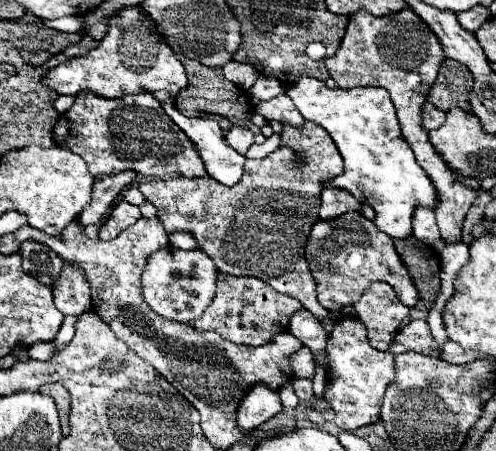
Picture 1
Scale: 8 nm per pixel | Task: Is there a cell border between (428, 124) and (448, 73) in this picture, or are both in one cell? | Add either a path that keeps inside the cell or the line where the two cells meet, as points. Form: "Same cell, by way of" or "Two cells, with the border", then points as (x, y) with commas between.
Two cells, with the border (426, 101), (431, 102), (433, 106), (436, 106), (437, 108), (439, 108), (439, 110), (443, 110), (443, 112), (446, 113)

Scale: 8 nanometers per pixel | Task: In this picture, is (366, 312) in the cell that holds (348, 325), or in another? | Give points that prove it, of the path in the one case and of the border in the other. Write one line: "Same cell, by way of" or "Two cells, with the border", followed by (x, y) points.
Two cells, with the border (356, 316), (365, 325), (365, 328), (367, 329), (367, 336), (369, 342), (371, 343), (371, 346), (380, 351), (388, 351)

